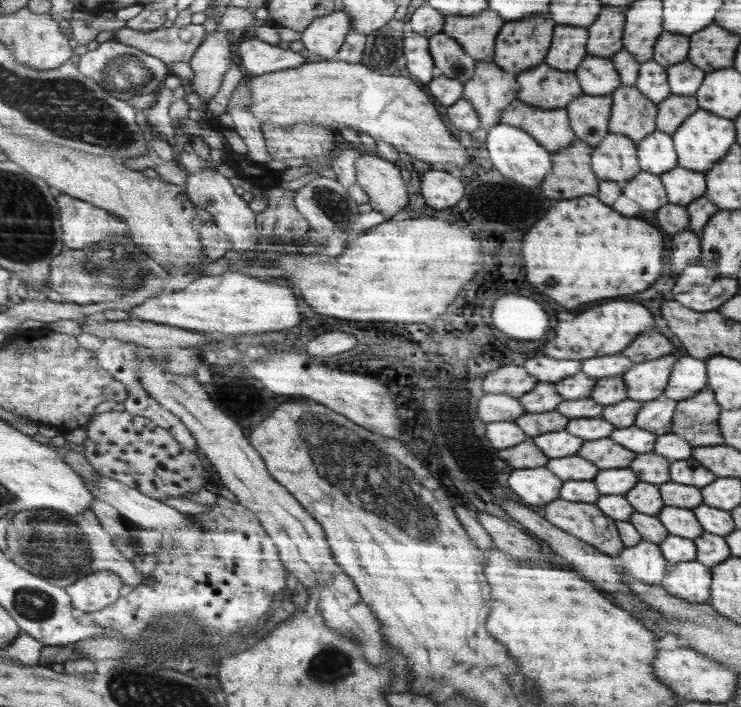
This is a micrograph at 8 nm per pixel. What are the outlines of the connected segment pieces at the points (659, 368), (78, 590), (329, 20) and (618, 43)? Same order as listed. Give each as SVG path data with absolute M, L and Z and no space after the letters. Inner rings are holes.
M682 347L682 350L676 350L664 358L656 358L632 366L624 374L624 384L628 384L628 398L640 402L658 399L658 396L666 390L671 380L671 372L676 362L679 362L676 356L680 355L688 355L688 352Z
M102 570L78 580L78 582L65 590L70 594L75 608L84 611L86 614L94 614L119 602L124 597L127 587L118 573L112 570Z
M339 10L316 19L301 32L300 40L316 59L334 59L352 28L352 18L344 10Z
M604 6L604 16L592 23L590 38L587 42L587 54L604 58L618 54L623 50L623 31L626 30L624 10Z

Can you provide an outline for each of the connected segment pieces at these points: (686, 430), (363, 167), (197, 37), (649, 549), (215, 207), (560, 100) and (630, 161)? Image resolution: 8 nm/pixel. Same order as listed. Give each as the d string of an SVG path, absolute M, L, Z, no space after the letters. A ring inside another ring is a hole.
M703 389L698 394L681 400L675 412L676 428L672 428L674 434L688 440L692 446L708 446L708 444L724 444L722 436L718 436L716 430L716 442L706 442L704 436L698 436L700 432L714 432L714 422L718 420L722 410L715 400L715 391Z
M367 151L360 155L355 170L358 174L357 183L369 196L368 203L374 210L390 218L406 206L406 184L402 182L394 163Z
M202 24L159 28L154 32L140 32L128 26L118 30L115 40L138 47L171 65L175 62L191 62L207 36Z
M640 541L616 556L626 573L645 584L660 585L670 570L671 563L663 555L659 545L652 541Z
M206 168L200 172L189 174L186 184L188 194L194 200L196 207L204 208L210 212L214 223L220 230L230 237L233 248L244 255L246 248L254 248L256 244L256 224L254 224L254 212L248 208L248 202L244 202L236 192L230 180L219 174L217 170Z
M544 62L520 72L519 99L526 105L542 109L565 109L583 94L575 71L561 71Z
M609 134L604 144L597 144L596 156L591 156L591 168L596 168L600 180L614 180L625 184L642 171L639 165L638 145L620 134Z

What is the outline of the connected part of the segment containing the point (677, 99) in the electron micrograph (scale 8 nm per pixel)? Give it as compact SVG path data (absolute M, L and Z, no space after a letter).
M670 94L664 102L656 104L656 108L659 108L656 110L656 128L659 132L672 135L686 118L699 110L699 104L696 96Z

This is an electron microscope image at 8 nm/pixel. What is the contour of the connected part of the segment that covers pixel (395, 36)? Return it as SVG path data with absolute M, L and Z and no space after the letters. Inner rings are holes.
M393 18L380 30L367 34L360 62L370 70L392 75L398 58L403 55L403 34L406 29L407 25L403 20Z

